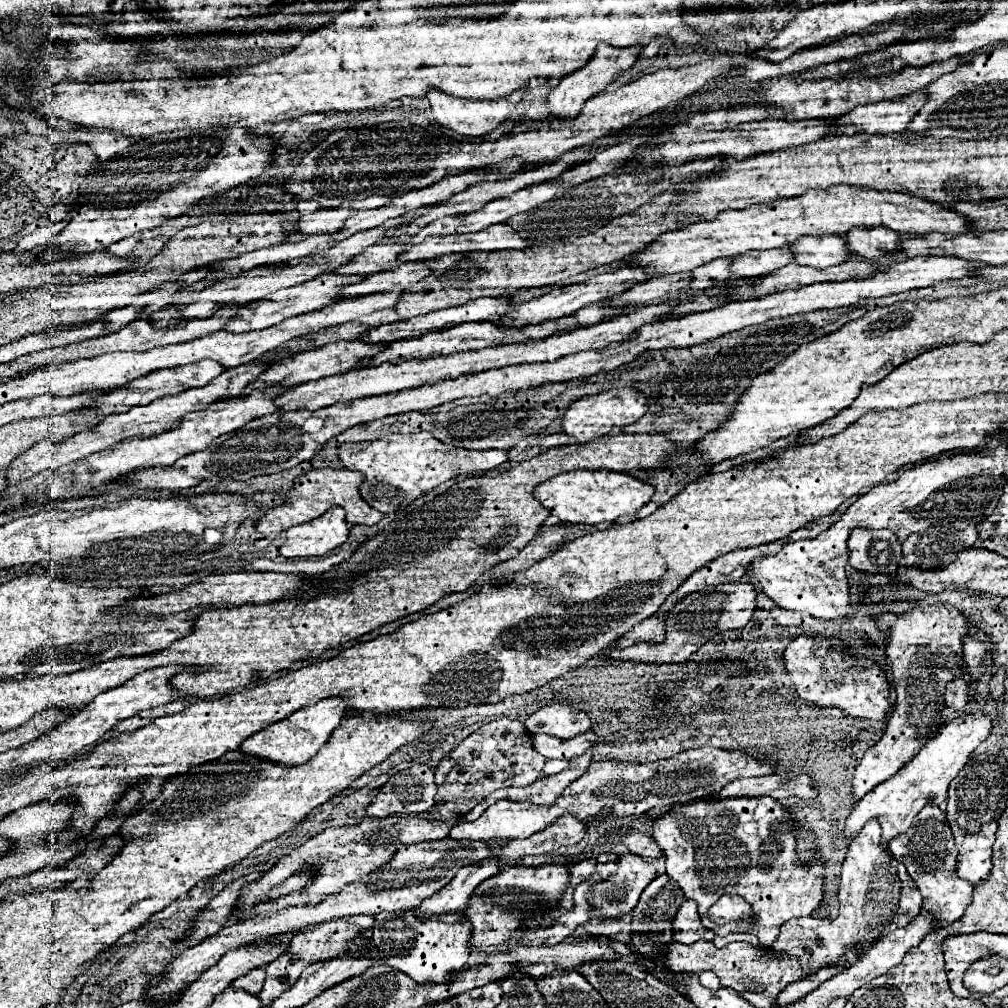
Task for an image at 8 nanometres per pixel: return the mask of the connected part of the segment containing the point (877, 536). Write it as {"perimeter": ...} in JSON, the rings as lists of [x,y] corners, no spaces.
{"perimeter":[[[857,527],[851,531],[849,539],[849,565],[855,571],[861,573],[879,573],[879,575],[893,575],[895,569],[901,563],[901,543],[897,541],[895,533],[889,529],[879,529],[879,531],[871,531],[865,527]]]}

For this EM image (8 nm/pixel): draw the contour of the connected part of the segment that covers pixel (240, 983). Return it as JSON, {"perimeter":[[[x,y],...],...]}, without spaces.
{"perimeter":[[[251,969],[251,973],[245,973],[243,977],[237,977],[231,985],[235,989],[245,989],[247,993],[257,995],[259,989],[263,987],[263,977],[265,977],[265,971],[263,969]]]}

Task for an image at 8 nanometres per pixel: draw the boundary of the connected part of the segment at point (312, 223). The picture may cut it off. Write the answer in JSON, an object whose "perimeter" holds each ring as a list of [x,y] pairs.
{"perimeter":[[[335,207],[335,209],[321,209],[311,215],[301,215],[297,223],[293,225],[293,231],[305,233],[305,235],[319,235],[319,233],[333,233],[337,231],[345,219],[355,213],[355,209],[345,209],[345,207]]]}

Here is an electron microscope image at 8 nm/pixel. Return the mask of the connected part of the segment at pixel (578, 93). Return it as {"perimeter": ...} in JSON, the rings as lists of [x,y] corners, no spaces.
{"perimeter":[[[599,43],[587,65],[583,65],[581,69],[565,75],[561,79],[561,83],[555,89],[551,89],[549,101],[547,101],[547,105],[551,107],[551,113],[555,117],[575,117],[575,113],[579,113],[579,109],[583,107],[583,101],[589,101],[589,97],[603,91],[611,81],[621,77],[637,61],[641,49],[643,49],[643,45],[613,47],[613,45],[607,45],[607,43]]]}

